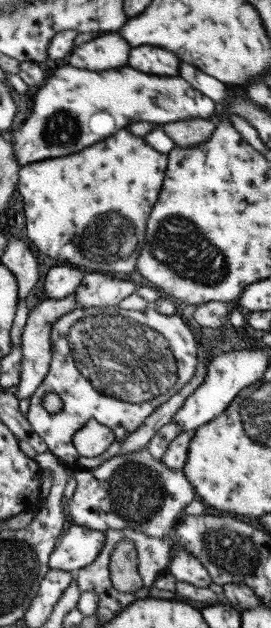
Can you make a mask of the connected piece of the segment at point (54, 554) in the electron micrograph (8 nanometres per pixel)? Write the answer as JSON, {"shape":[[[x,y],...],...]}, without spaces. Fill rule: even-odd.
{"shape":[[[73,524],[50,552],[47,567],[50,570],[76,572],[92,563],[103,545],[104,532]]]}

